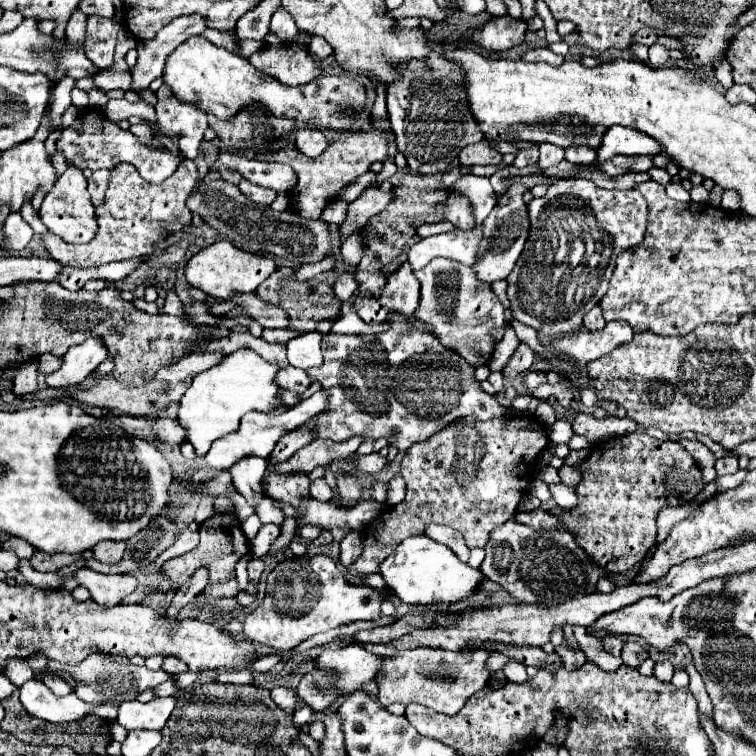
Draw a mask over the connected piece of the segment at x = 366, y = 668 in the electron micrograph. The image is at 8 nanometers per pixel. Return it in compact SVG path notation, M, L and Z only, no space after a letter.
M346 643L344 647L330 645L330 649L324 649L316 659L316 665L334 671L338 679L332 685L338 687L342 695L350 695L374 679L380 655L370 653L362 643Z

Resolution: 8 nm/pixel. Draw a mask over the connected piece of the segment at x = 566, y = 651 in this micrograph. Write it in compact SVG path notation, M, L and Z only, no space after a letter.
M564 639L564 641L562 641L558 647L556 647L556 653L560 655L562 663L564 663L568 669L580 667L580 665L586 661L584 651L580 651L580 647L570 647L566 639Z

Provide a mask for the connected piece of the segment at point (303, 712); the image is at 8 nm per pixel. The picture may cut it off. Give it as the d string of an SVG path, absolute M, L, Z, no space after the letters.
M304 705L304 707L300 707L300 709L294 711L294 723L296 723L298 727L310 725L310 723L314 723L314 721L324 719L324 713L326 713L326 711L312 711L312 707Z

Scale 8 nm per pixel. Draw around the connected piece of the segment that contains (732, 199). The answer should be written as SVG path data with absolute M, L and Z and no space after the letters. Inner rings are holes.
M726 189L724 195L722 195L720 207L726 209L726 211L740 211L740 195L738 195L738 191Z

